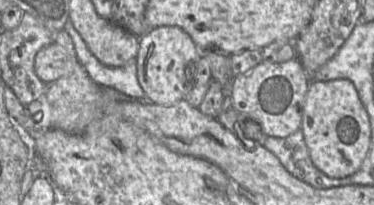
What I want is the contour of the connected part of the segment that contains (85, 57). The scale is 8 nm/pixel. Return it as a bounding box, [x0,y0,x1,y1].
[64,19,148,100]

